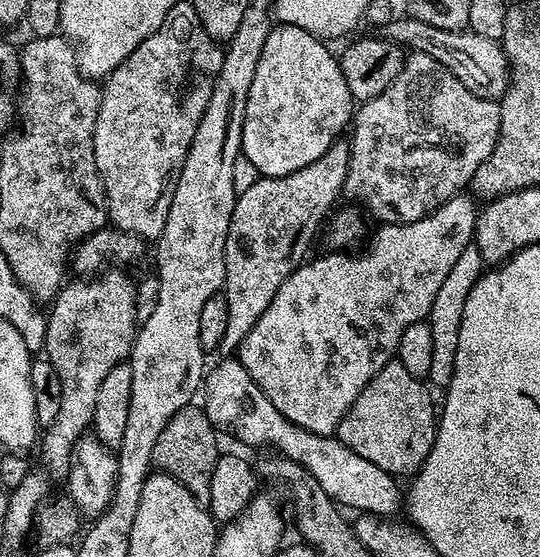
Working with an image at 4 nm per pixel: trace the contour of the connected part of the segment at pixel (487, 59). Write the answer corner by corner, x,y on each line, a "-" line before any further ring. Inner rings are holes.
408,16
394,17
391,24
384,26
383,34
406,51
427,52
427,56
439,60
439,64
443,64
443,68
447,68
447,72
456,76
467,89
475,92
475,96
497,100
509,89
509,61
498,40
487,40
487,36
479,36
470,29
434,28
432,24
423,24
423,20

